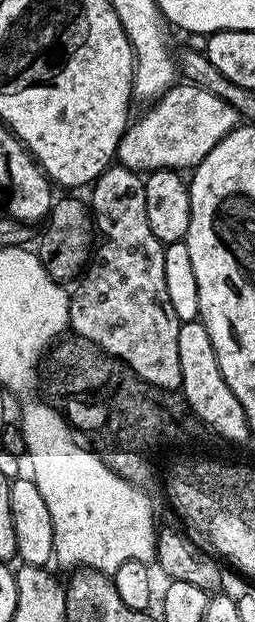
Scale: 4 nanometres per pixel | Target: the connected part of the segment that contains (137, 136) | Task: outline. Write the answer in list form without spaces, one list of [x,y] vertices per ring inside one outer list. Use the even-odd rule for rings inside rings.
[[[174,84],[146,110],[149,111],[138,122],[136,119],[126,129],[117,148],[120,165],[138,172],[185,172],[185,169],[195,168],[209,155],[211,148],[219,144],[219,140],[239,125],[238,112],[231,108],[231,104],[215,96],[215,92],[207,92],[192,84]]]

